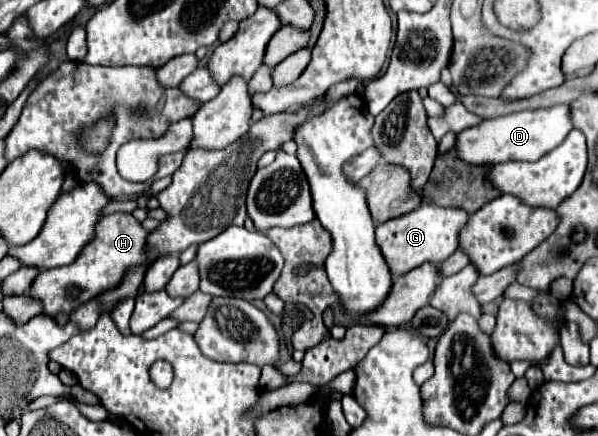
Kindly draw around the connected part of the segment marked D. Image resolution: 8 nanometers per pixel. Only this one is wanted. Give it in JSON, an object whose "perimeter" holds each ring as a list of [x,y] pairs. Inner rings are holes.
{"perimeter":[[[559,104],[549,110],[523,110],[493,120],[481,120],[477,126],[461,130],[455,140],[455,152],[463,162],[475,166],[493,166],[511,160],[535,162],[543,154],[559,146],[571,132],[571,128],[573,126],[569,120],[567,104]]]}

